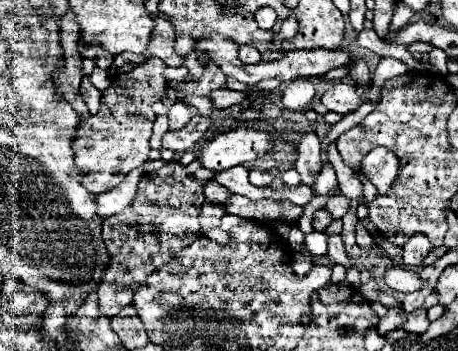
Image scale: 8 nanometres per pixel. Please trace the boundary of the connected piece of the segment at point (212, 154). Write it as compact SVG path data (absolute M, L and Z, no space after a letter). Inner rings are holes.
M233 128L229 132L217 134L199 154L199 160L205 168L215 172L247 164L263 158L269 150L273 150L273 136L267 130L259 128Z

